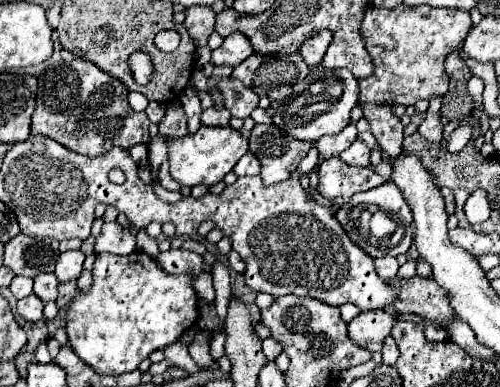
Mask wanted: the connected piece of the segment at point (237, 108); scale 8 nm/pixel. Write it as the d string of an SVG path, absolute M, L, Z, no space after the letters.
M222 77L216 85L218 93L224 99L224 107L240 119L250 117L250 113L258 107L258 95L246 87L242 81L232 79L232 77Z

